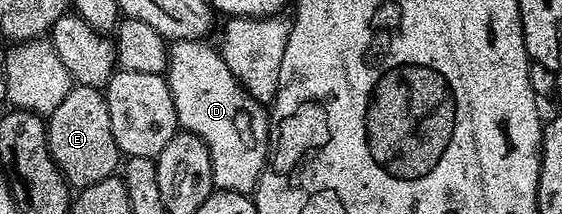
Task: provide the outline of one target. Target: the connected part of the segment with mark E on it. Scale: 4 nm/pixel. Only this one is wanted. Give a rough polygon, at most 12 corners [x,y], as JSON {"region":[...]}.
{"region":[[74,85],[47,117],[49,152],[70,188],[122,162],[96,87]]}

